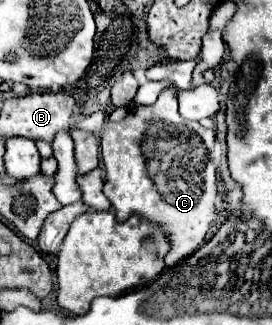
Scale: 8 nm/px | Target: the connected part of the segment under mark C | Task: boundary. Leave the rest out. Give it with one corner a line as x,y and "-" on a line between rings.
166,88
160,92
154,106
132,106
128,116
120,122
106,122
106,130
102,134
100,150
106,166
106,184
104,194
112,202
114,214
120,222
128,220
126,216
138,214
140,218
160,226
170,240
168,256
164,258
166,266
174,266
182,258
190,256
206,238
210,224
216,220
216,174
208,170
210,146
214,146
214,130
200,126
198,122
190,122
178,114
176,88

